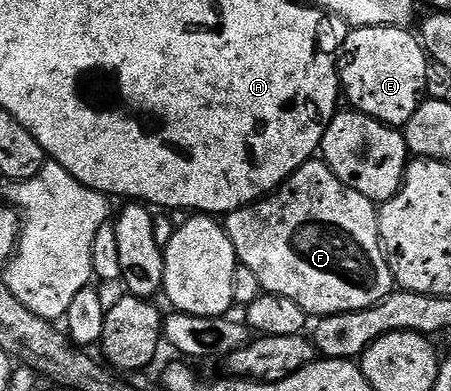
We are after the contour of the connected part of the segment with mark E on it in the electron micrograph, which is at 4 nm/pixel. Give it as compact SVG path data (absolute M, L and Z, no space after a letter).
M355 27L343 41L337 58L342 96L350 108L377 119L382 125L402 127L424 100L429 58L422 40L407 27Z

